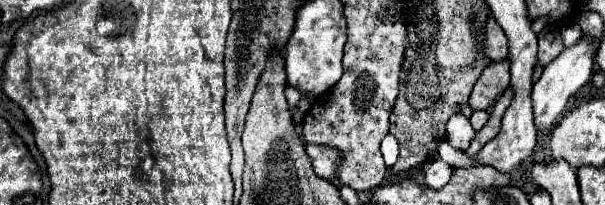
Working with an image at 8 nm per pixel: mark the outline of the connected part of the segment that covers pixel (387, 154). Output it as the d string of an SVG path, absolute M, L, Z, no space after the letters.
M387 134L385 140L381 142L381 152L383 152L383 158L385 158L385 164L391 168L395 162L397 162L397 156L399 156L399 146L397 146L397 138L393 134Z

